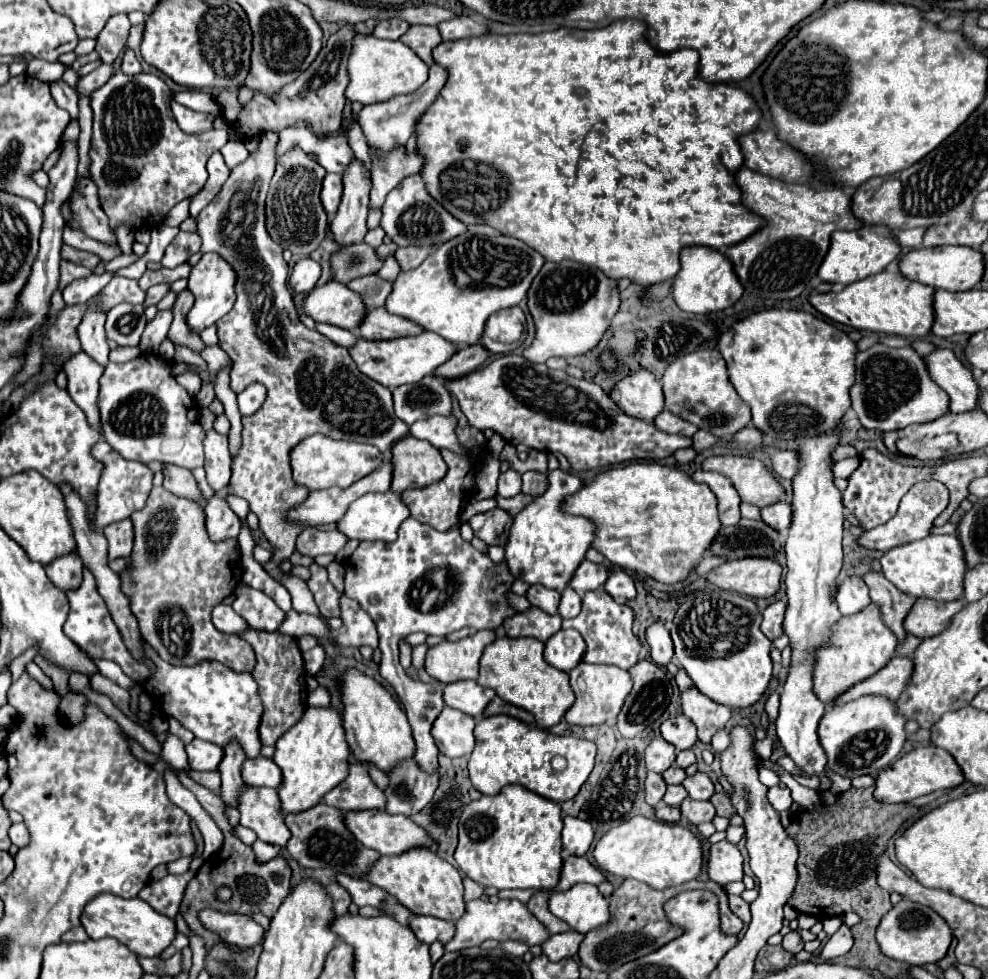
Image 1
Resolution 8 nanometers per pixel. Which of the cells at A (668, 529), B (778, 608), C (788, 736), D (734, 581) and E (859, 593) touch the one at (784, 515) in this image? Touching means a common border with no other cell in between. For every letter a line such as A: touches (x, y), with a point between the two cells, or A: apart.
A: apart
B: apart
C: touches (790, 519)
D: apart
E: apart

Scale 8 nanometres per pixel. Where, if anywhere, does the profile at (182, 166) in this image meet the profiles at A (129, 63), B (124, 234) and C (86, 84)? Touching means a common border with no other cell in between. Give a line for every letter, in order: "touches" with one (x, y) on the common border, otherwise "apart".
A: touches (129, 74)
B: touches (125, 224)
C: touches (102, 84)

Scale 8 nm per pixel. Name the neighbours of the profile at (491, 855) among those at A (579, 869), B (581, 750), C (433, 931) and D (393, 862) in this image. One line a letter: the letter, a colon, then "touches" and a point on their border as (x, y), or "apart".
A: touches (559, 873)
B: touches (526, 789)
C: apart
D: touches (459, 870)

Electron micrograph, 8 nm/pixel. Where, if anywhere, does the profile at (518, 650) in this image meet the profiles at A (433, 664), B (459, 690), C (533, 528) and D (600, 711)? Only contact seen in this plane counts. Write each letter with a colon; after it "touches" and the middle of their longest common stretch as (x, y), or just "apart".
A: touches (481, 655)
B: touches (486, 687)
C: apart
D: touches (574, 696)

